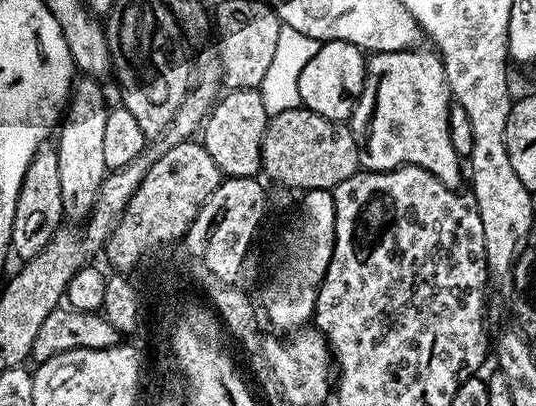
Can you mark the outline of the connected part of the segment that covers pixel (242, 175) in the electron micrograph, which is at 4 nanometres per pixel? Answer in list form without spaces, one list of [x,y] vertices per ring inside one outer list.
[[[257,89],[228,90],[216,102],[207,122],[201,128],[201,142],[209,157],[217,161],[217,169],[224,176],[232,179],[254,179],[260,174],[268,118],[265,101]]]

